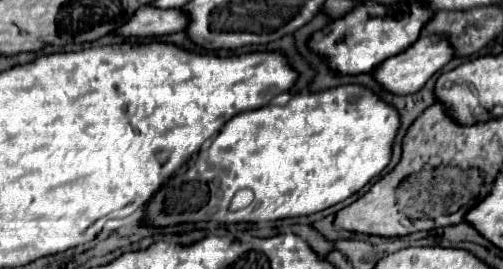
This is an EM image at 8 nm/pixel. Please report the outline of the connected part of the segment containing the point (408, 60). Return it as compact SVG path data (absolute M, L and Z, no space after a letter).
M419 37L409 49L405 49L399 55L393 55L391 59L383 61L375 71L373 71L373 79L385 89L391 91L393 95L409 95L419 91L427 79L431 75L435 75L443 65L447 65L451 61L451 49L447 49L447 45L443 45L443 41L435 41L435 37Z

